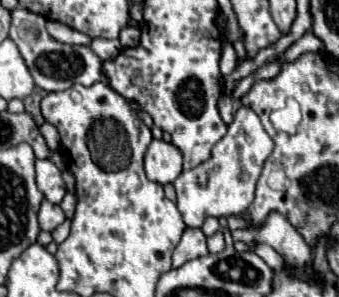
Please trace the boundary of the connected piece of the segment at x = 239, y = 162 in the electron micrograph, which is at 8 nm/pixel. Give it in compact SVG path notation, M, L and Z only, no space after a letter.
M247 106L239 108L227 134L213 146L213 156L191 170L183 170L173 182L183 222L189 228L201 228L207 216L241 216L255 198L255 184L271 150L273 140L263 130L259 116Z

